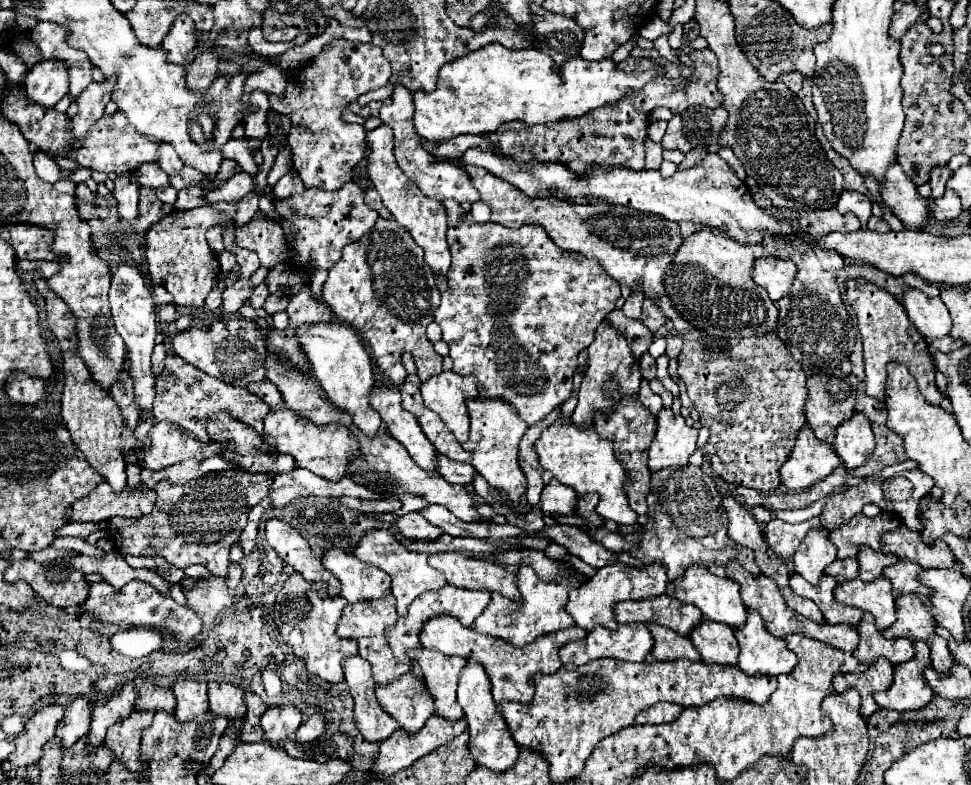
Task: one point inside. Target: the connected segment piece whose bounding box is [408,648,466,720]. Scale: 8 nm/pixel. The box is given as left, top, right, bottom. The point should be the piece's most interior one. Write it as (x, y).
(441, 673)

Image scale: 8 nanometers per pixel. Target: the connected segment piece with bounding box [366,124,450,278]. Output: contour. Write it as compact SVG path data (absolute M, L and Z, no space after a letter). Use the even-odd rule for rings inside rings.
M382 124L376 130L368 132L366 142L372 148L372 156L368 158L368 178L370 178L372 186L378 190L384 206L390 210L394 220L400 226L404 226L410 232L410 236L416 240L416 244L424 250L424 260L434 270L434 274L444 278L450 268L450 250L448 250L448 242L446 242L448 216L446 216L444 204L420 194L418 186L414 182L410 182L408 178L404 178L404 172L400 170L400 166L396 164L396 158L394 158L394 136L392 136L390 126Z

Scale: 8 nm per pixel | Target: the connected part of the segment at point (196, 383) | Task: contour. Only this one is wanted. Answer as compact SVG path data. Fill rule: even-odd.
M166 354L166 366L164 366L162 374L156 378L154 418L158 422L160 420L172 422L172 424L180 426L182 430L188 430L202 442L210 442L210 436L206 432L206 422L218 412L224 412L230 418L252 426L262 436L264 434L264 418L270 414L270 408L260 398L250 394L246 388L224 384L224 382L204 374L202 370L194 368L192 364L184 362L180 356Z

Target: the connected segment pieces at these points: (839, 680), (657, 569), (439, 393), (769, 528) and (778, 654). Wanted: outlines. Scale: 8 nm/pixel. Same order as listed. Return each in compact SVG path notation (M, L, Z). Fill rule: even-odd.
M878 658L878 662L874 662L864 674L836 676L832 686L834 686L834 692L846 692L850 688L858 690L862 696L860 714L862 718L868 720L878 710L878 704L874 702L874 692L886 690L888 686L892 686L892 678L894 678L894 666L886 658Z
M610 564L600 568L590 580L586 580L584 584L580 584L578 588L574 588L570 592L568 604L566 604L566 612L574 618L576 626L590 632L594 626L604 626L608 630L616 630L618 622L614 618L614 606L618 602L624 600L646 600L652 596L662 596L666 592L668 586L668 578L666 578L666 570L664 566L650 564L640 568L634 566L624 566L624 564Z
M442 372L440 376L430 378L420 386L424 404L436 412L442 422L452 430L456 440L464 444L468 440L468 410L466 400L470 396L478 396L476 380L464 378L456 372Z
M814 516L806 522L800 522L800 524L788 524L788 522L782 522L782 520L770 520L764 528L764 538L766 538L766 544L768 548L778 554L780 558L788 560L792 558L792 554L798 550L800 542L806 538L806 534L812 530L812 528L820 528L820 518Z
M748 610L746 626L736 630L740 644L738 668L752 676L778 676L796 668L796 654L784 646L784 640L774 638L762 624L758 612Z

